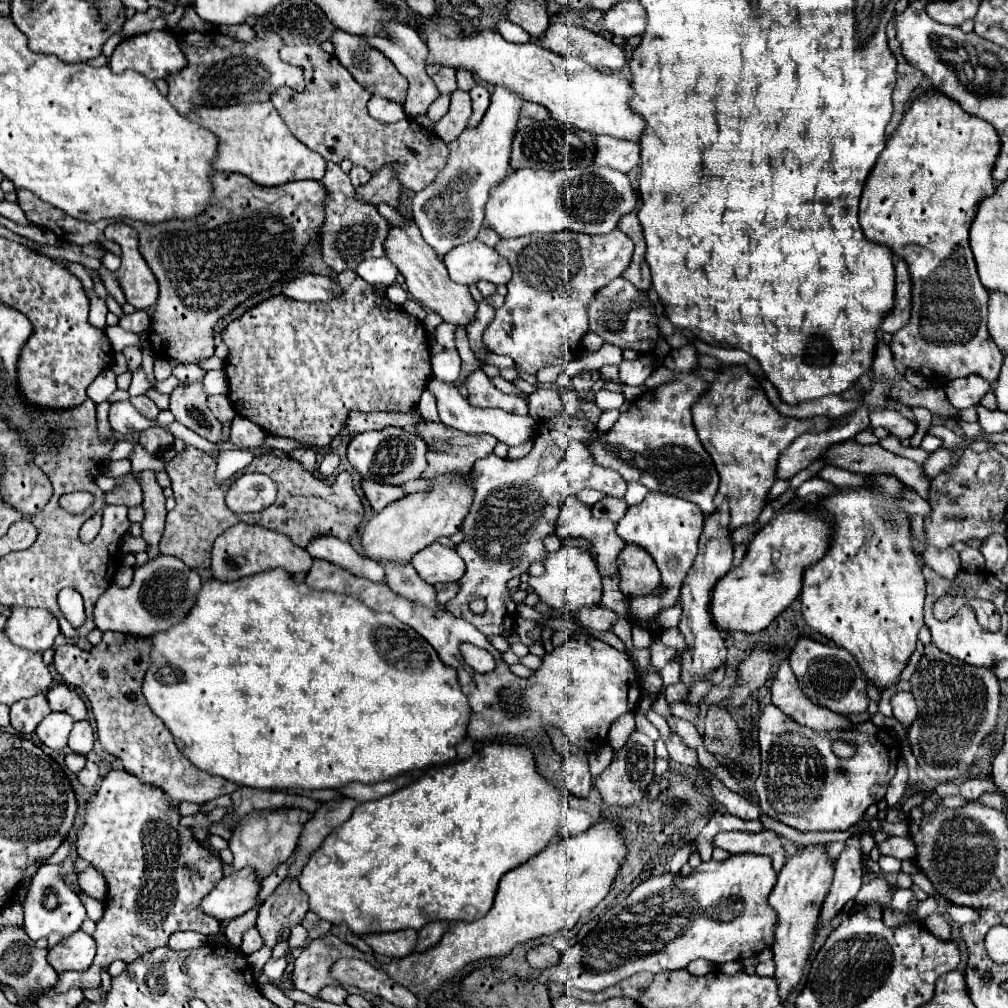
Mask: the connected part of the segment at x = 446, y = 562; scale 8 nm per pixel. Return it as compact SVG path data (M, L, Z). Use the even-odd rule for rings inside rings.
M432 543L424 551L418 551L410 563L430 585L458 581L464 575L464 561L454 549L440 543Z

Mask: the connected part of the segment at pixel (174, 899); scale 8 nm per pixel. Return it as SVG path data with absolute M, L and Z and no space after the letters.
M112 769L102 777L98 791L86 803L84 825L78 831L76 851L82 859L86 859L92 867L96 867L108 885L108 893L104 899L104 915L96 923L94 939L98 945L98 953L88 971L68 971L60 975L54 991L68 991L72 987L78 989L96 989L100 987L100 973L110 967L112 961L120 959L124 963L132 963L144 953L166 947L172 933L178 931L198 931L204 935L214 935L220 931L222 923L216 917L206 915L200 909L200 901L216 887L222 875L222 861L208 847L192 837L190 827L180 825L178 807L170 803L160 787L148 785L140 781L136 775L128 771Z

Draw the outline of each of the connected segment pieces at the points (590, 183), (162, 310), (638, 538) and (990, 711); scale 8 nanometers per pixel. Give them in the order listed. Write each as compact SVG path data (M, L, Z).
M588 165L560 171L540 169L516 169L510 171L496 189L492 187L486 203L484 227L494 229L500 237L522 237L530 233L610 233L616 229L618 219L630 213L636 205L636 197L628 177L616 169Z
M214 171L210 175L212 199L204 213L194 219L170 219L162 223L140 223L126 219L140 235L138 251L158 279L160 297L154 305L150 345L154 355L194 363L214 355L212 329L250 295L268 289L302 257L310 239L320 235L326 193L318 181L292 181L278 187L262 187L240 173Z
M650 491L642 503L628 507L626 515L618 521L618 537L624 543L644 545L644 549L648 549L662 573L662 583L666 587L660 597L642 597L642 601L630 601L630 615L634 619L648 619L660 609L666 609L678 601L682 579L698 553L698 537L702 533L702 527L704 513L694 503L672 495Z
M928 645L924 649L922 659L918 661L914 675L910 677L910 685L912 685L910 693L914 695L916 705L918 705L918 717L908 731L908 741L912 745L916 761L918 761L920 769L938 783L958 781L960 773L968 771L974 765L978 745L996 725L996 717L998 717L998 709L1000 709L998 679L992 673L992 669L976 669L960 659L954 659L954 657L942 653L938 647Z

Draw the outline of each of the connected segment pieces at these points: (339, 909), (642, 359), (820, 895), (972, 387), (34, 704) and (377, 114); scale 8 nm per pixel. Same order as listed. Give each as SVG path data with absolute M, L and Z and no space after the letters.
M484 743L470 759L464 761L454 761L442 767L432 767L422 779L382 797L376 801L366 801L360 803L356 807L356 811L352 813L352 817L336 827L320 845L318 851L312 853L310 861L304 865L302 873L300 873L300 887L308 893L310 897L310 909L322 917L324 921L332 923L332 925L340 925L346 923L354 935L364 935L364 933L382 933L382 931L400 931L400 929L420 929L426 923L438 919L438 921L470 921L470 919L478 919L484 917L492 903L494 903L494 895L498 889L498 881L504 873L508 873L510 869L514 869L516 865L526 863L530 857L538 855L548 841L552 841L562 827L562 807L566 803L566 797L560 793L560 789L556 789L554 783L550 783L548 779L544 779L538 769L536 769L536 761L534 761L534 753L530 747L526 745L508 745L508 743Z
M640 353L636 359L620 363L620 381L626 385L644 385L644 381L658 367L656 353Z
M814 843L802 847L794 857L788 857L782 871L778 873L778 883L770 893L770 905L778 913L776 941L772 945L774 963L776 963L776 979L780 985L780 995L786 999L792 987L802 977L802 969L806 959L810 957L814 935L816 935L816 917L820 915L820 905L830 889L834 877L834 859L826 853L824 843Z
M972 373L968 377L950 381L946 385L946 397L956 409L968 409L980 405L980 399L988 393L990 383L980 375Z
M38 693L36 697L16 701L10 707L10 723L18 733L34 733L38 723L50 713L48 699L44 693Z
M372 95L372 99L368 101L368 111L374 119L378 119L382 123L396 123L396 121L406 117L402 103L388 101L388 99L378 97L378 95Z

